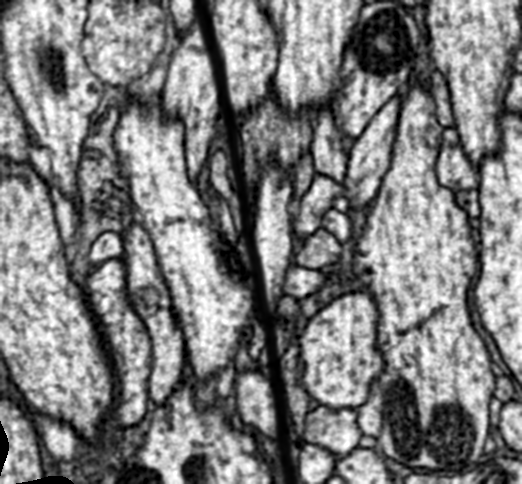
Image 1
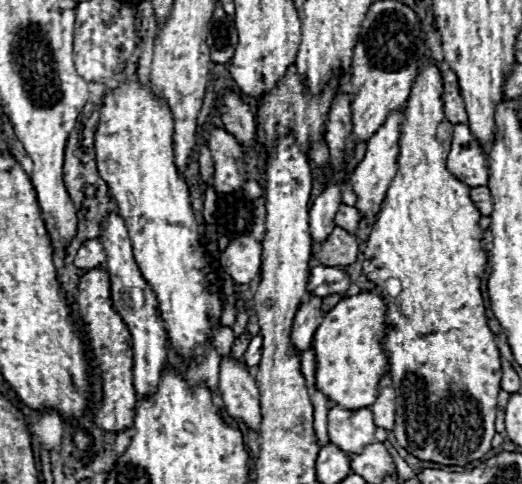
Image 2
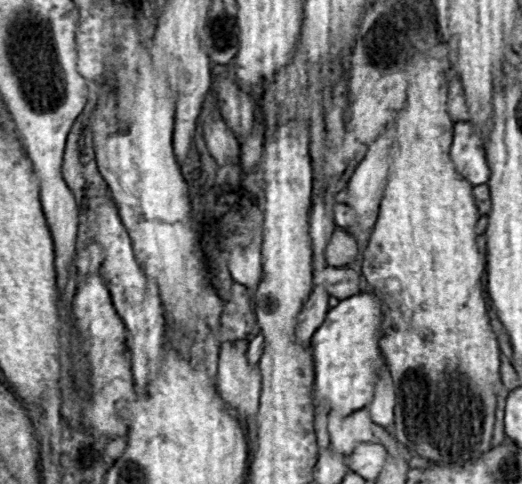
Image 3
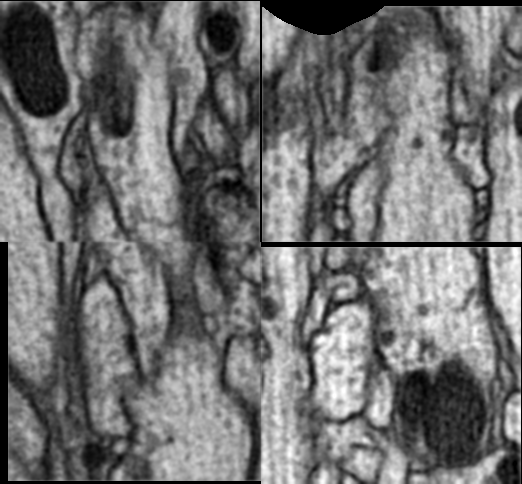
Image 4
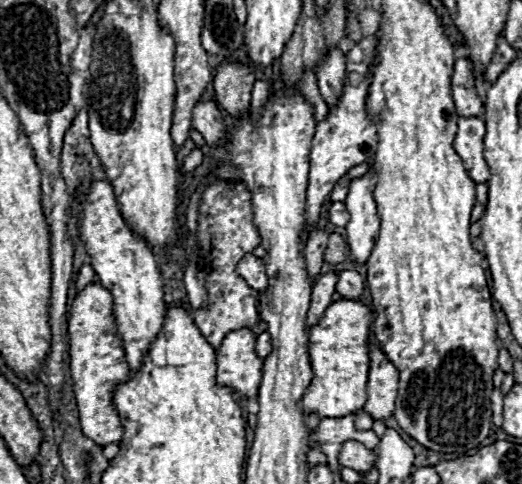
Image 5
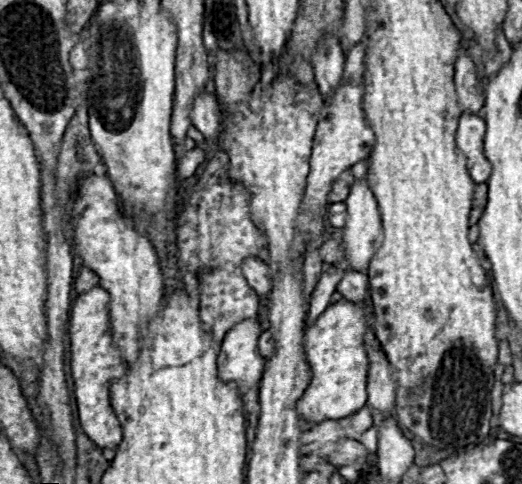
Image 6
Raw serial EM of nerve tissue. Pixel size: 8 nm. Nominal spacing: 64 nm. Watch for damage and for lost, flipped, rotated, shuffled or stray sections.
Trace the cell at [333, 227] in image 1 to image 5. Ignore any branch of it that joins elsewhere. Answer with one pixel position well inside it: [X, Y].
[338, 215]

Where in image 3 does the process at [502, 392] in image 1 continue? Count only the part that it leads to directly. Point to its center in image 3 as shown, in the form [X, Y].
[509, 377]

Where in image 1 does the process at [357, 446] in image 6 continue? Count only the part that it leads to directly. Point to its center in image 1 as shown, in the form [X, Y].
[365, 473]

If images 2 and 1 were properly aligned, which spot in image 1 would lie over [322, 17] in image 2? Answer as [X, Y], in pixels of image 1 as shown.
[306, 20]

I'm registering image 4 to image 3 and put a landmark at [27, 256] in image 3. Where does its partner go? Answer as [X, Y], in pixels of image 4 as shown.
[34, 253]

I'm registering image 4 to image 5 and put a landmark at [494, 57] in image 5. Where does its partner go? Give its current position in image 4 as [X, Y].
[494, 62]

